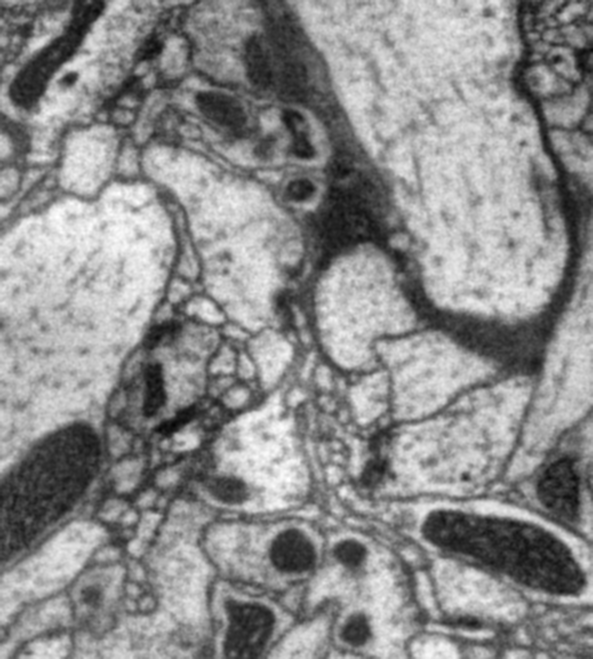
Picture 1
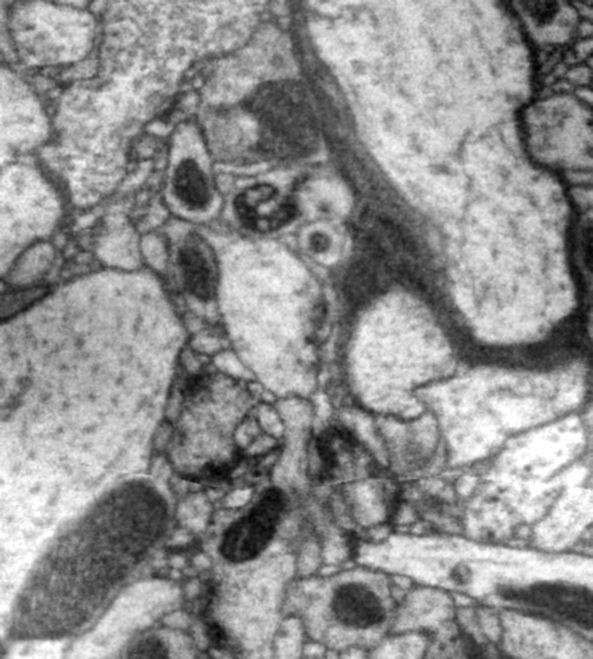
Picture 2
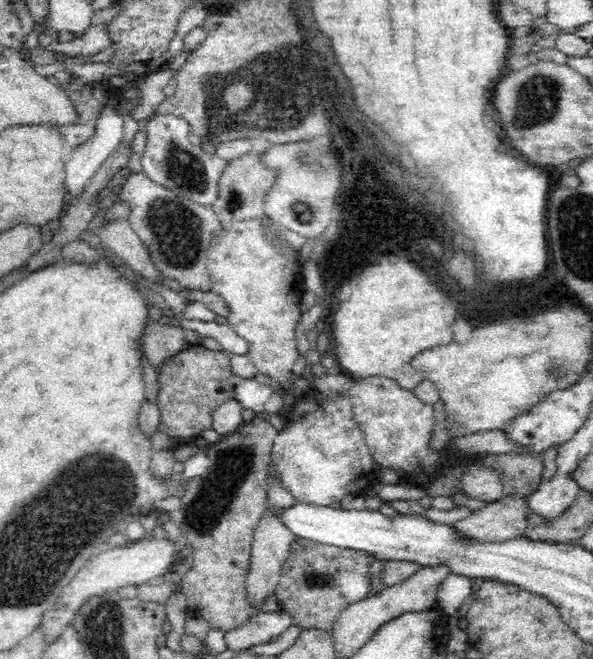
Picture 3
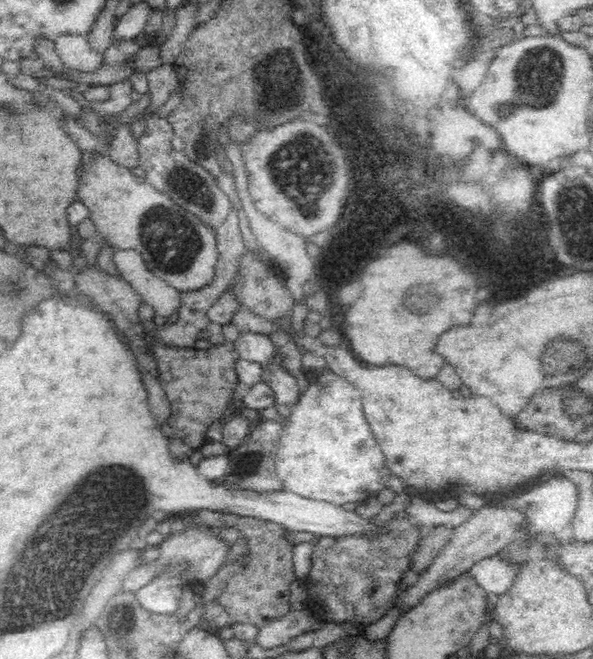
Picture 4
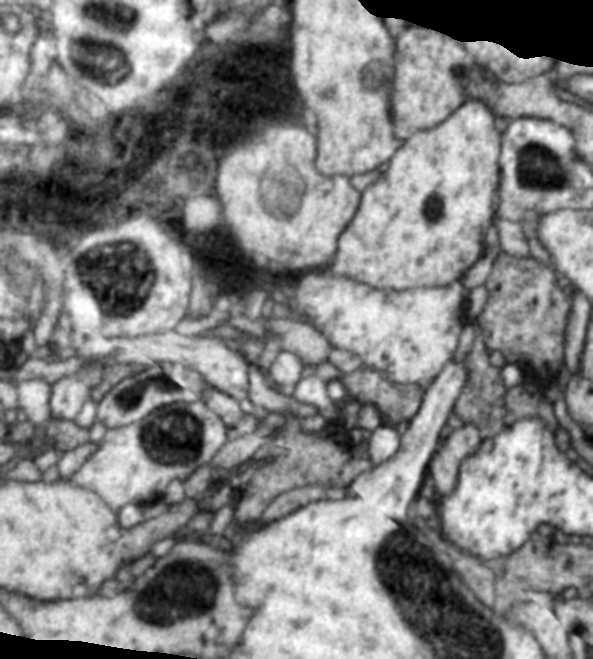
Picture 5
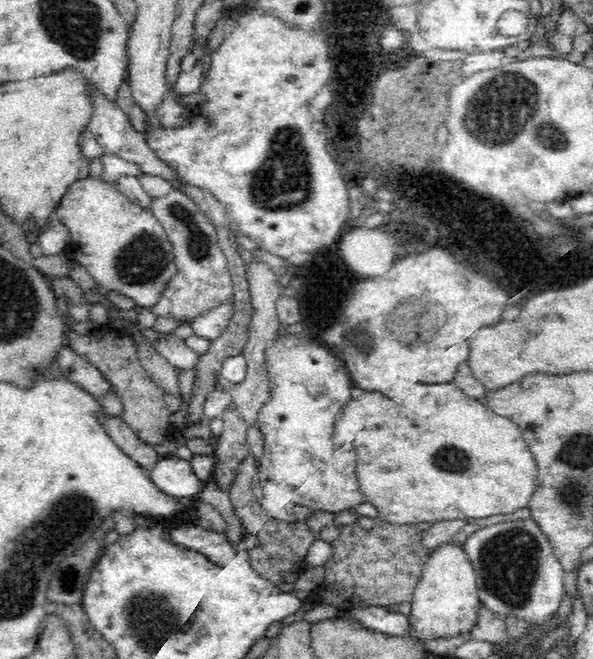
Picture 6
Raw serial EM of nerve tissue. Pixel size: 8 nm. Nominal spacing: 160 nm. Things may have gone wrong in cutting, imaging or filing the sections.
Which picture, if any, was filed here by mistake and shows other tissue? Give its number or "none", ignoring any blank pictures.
none

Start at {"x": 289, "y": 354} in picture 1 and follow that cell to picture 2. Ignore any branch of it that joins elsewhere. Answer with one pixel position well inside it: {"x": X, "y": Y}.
{"x": 290, "y": 472}

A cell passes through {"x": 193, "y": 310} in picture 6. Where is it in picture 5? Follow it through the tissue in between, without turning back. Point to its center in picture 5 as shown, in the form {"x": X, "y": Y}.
{"x": 132, "y": 399}

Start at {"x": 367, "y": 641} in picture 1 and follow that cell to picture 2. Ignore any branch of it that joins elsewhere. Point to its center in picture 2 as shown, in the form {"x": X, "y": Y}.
{"x": 429, "y": 610}

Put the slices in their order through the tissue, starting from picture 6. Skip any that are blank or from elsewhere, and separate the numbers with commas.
6, 5, 4, 3, 2, 1

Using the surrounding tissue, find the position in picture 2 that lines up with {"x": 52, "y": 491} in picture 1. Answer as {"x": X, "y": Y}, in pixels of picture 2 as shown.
{"x": 108, "y": 549}

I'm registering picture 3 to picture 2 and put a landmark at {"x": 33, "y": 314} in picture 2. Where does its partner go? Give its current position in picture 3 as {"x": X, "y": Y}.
{"x": 21, "y": 278}

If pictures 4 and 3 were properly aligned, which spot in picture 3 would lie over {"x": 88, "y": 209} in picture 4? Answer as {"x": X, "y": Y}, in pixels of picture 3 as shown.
{"x": 86, "y": 202}

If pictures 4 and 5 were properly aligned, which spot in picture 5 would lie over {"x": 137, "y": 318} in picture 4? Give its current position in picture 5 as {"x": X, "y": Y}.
{"x": 235, "y": 481}

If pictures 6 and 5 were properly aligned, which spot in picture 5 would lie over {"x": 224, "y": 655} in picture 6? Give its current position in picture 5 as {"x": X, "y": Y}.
{"x": 582, "y": 467}

